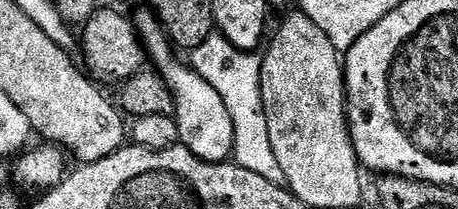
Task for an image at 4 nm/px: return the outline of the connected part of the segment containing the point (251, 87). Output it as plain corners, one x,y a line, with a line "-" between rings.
220,34
204,38
189,56
189,66
224,98
224,106
228,106
234,127
233,163
244,170
252,170
252,174
260,174
260,178
268,178
268,182
285,185
284,170
280,170
280,162
276,162
276,154
272,154
268,142
268,118
264,118
262,101
262,56
257,51
245,52
232,46
232,42

